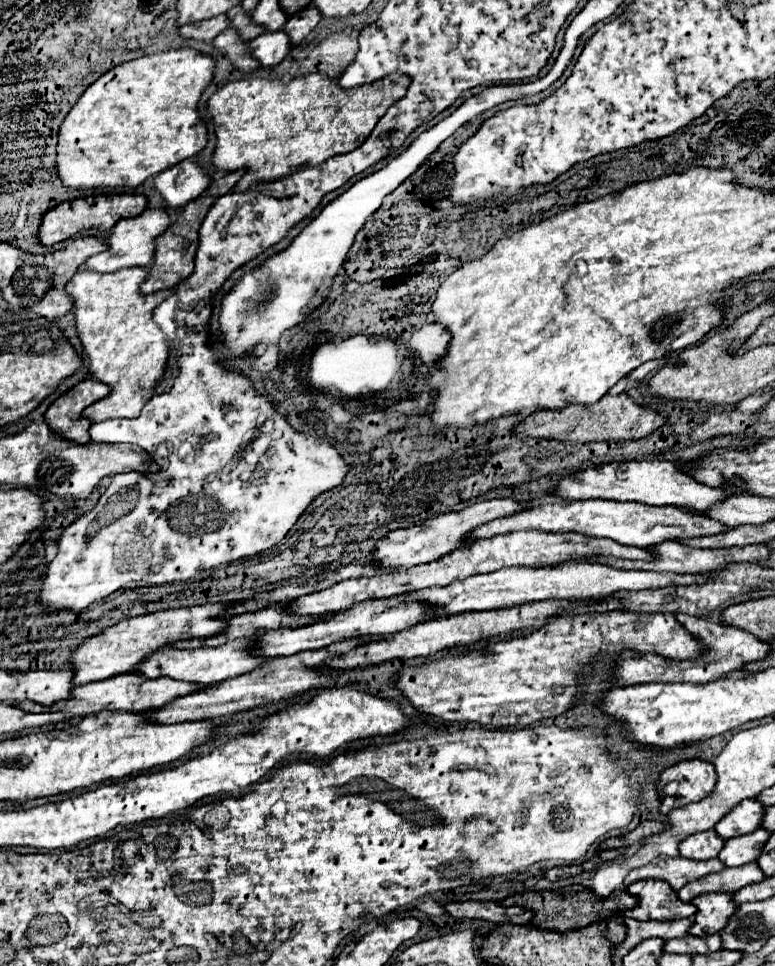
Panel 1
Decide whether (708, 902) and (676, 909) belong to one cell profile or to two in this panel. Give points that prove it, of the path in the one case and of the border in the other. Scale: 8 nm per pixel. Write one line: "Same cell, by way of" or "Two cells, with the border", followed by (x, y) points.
Two cells, with the border (693, 902), (693, 905), (697, 907), (697, 914), (694, 916), (693, 919)

